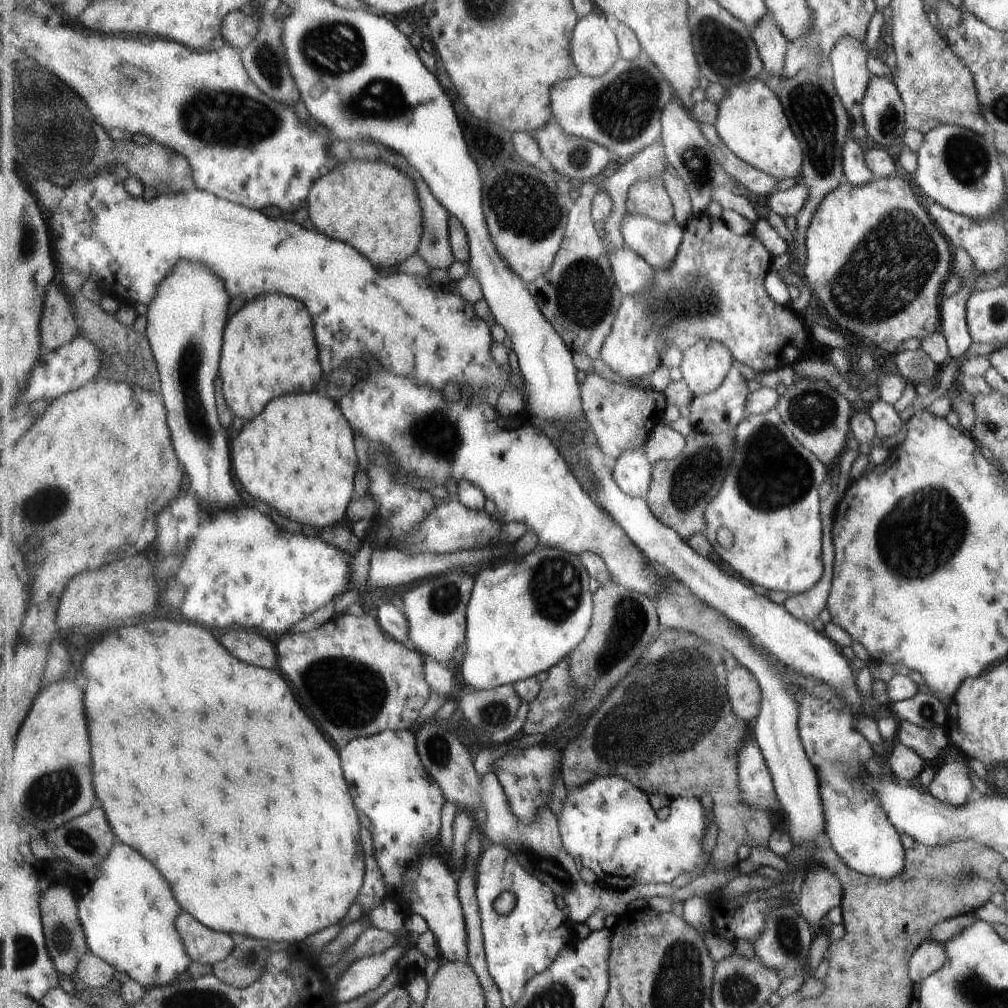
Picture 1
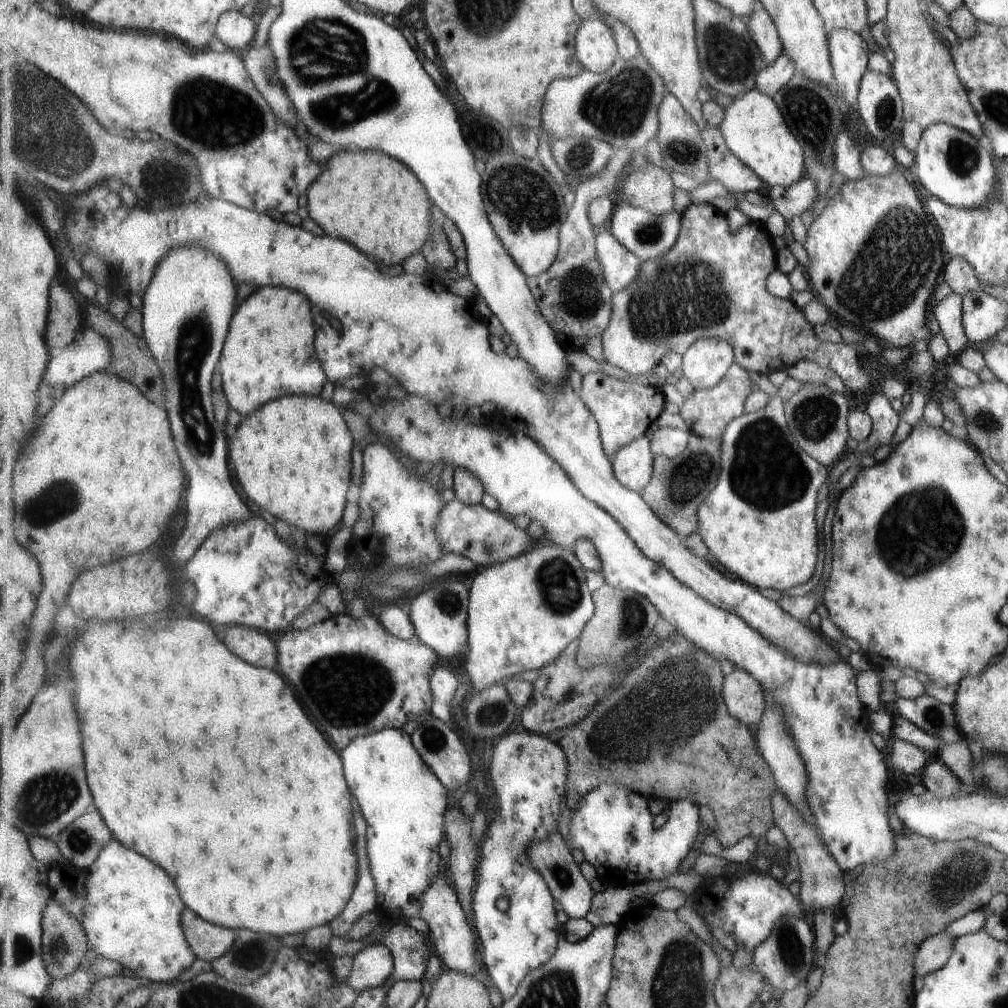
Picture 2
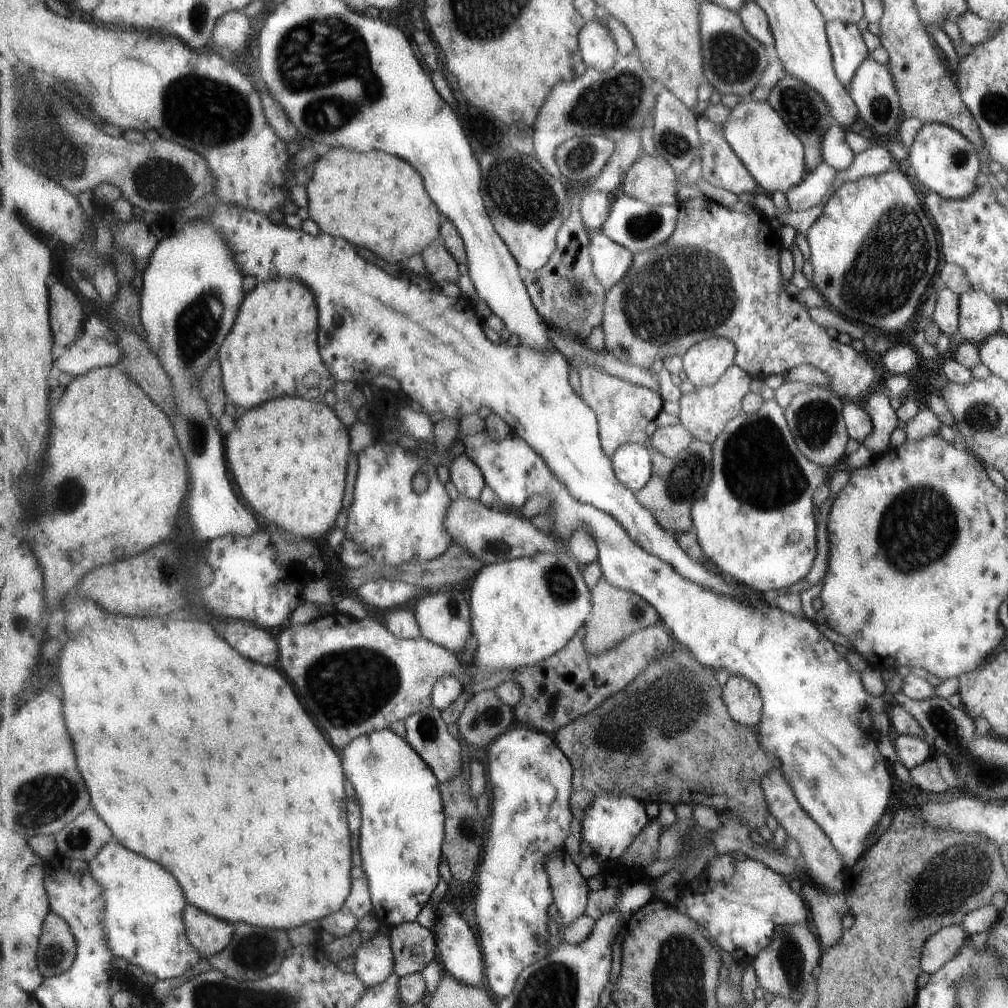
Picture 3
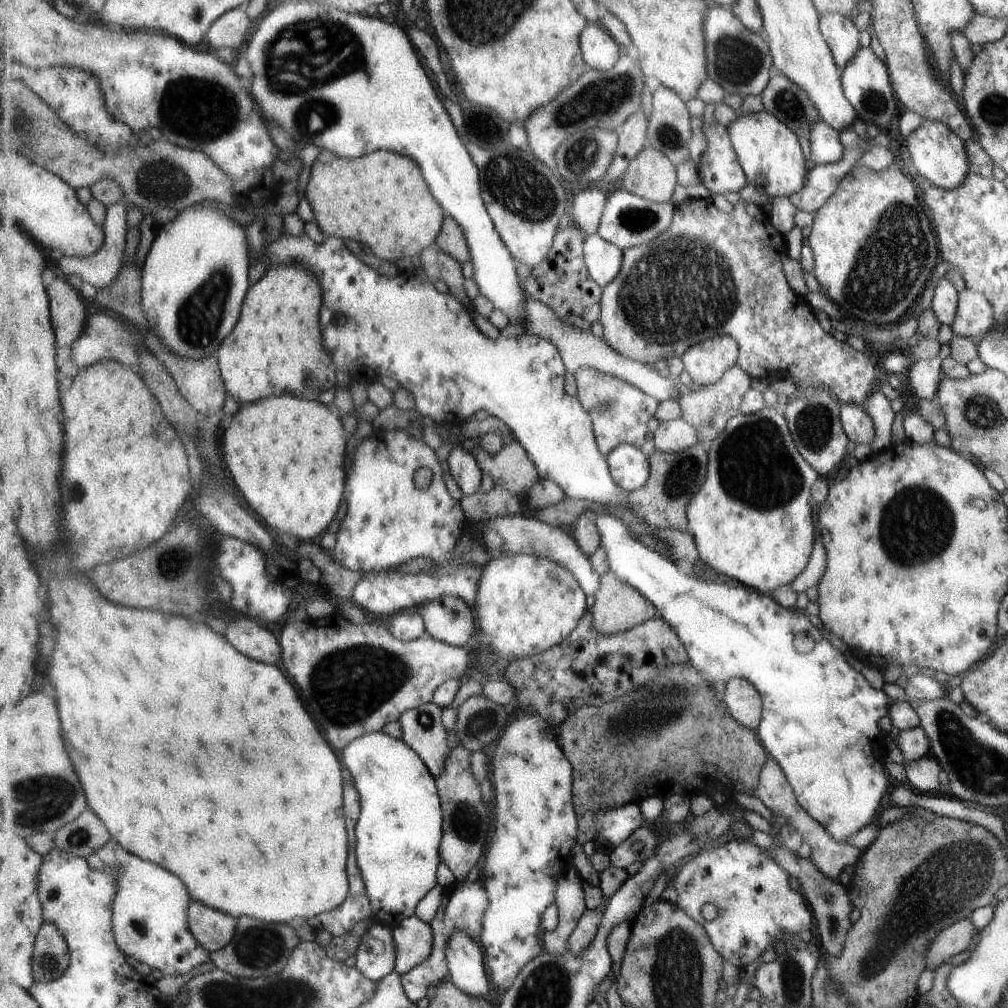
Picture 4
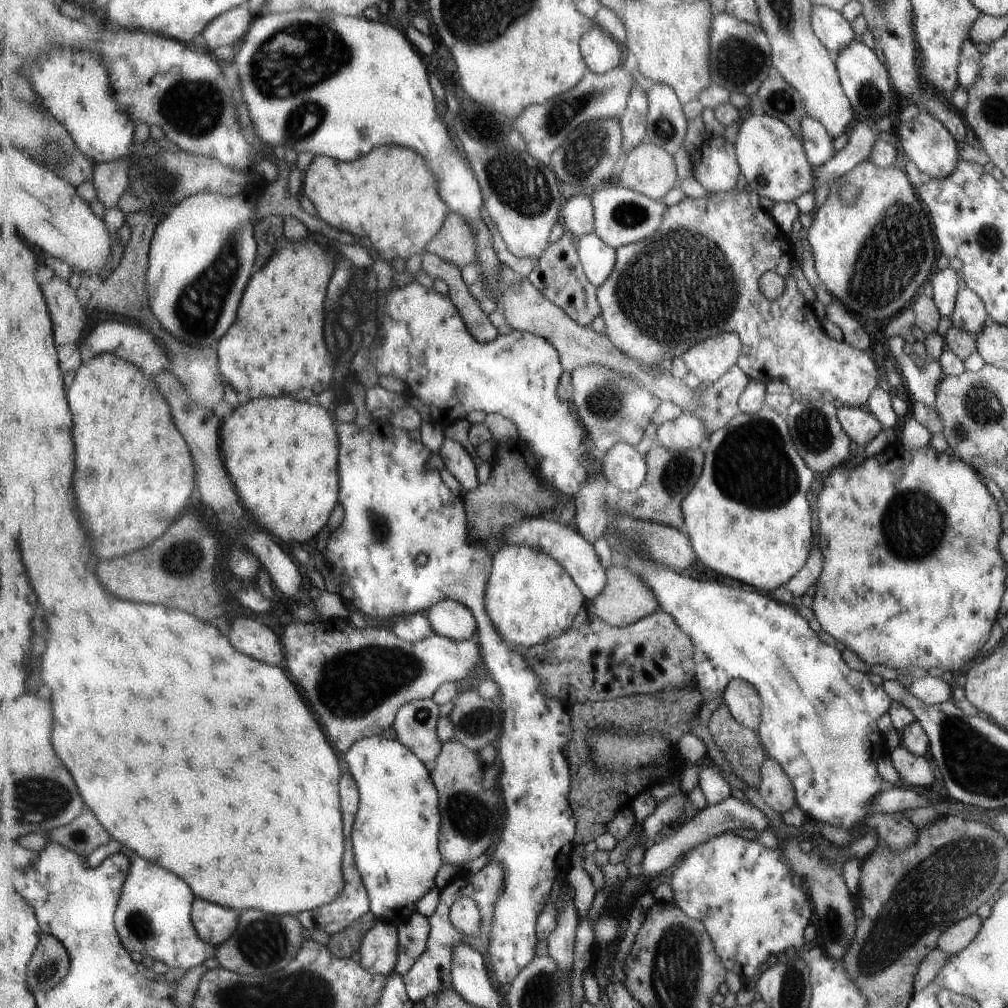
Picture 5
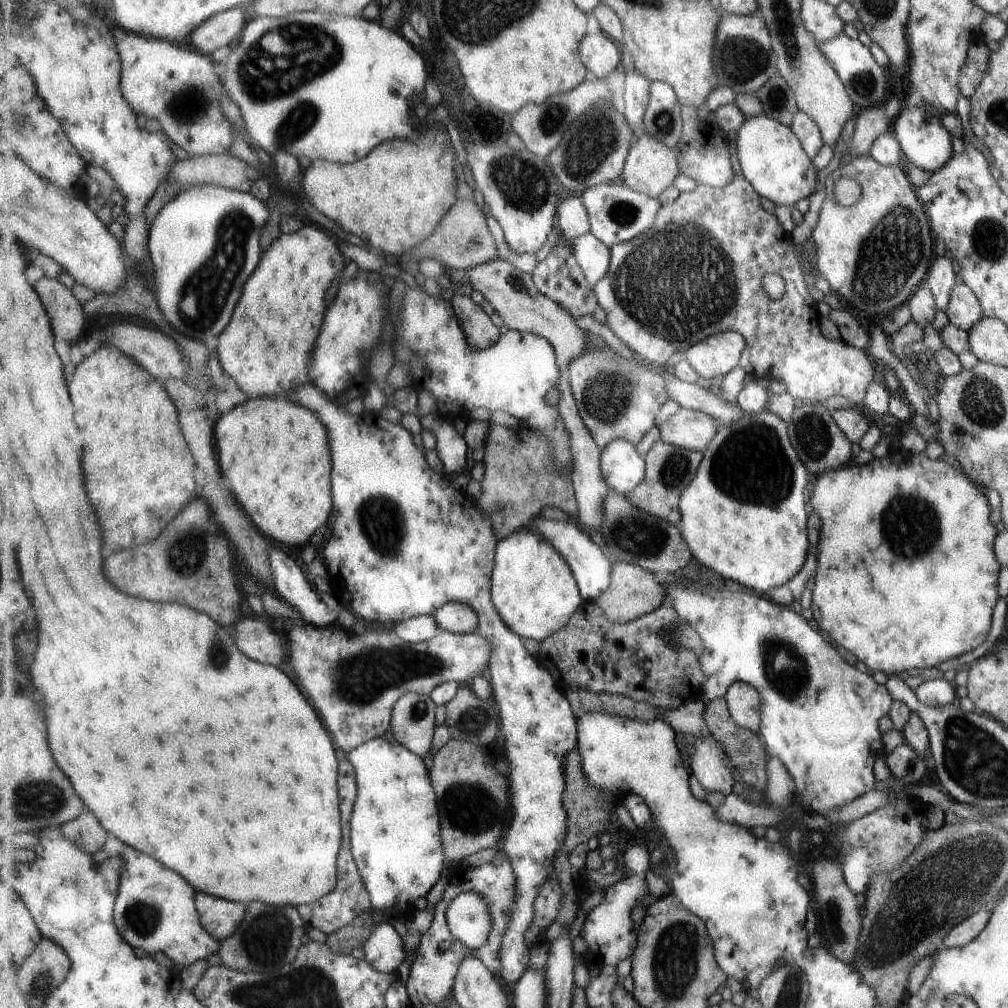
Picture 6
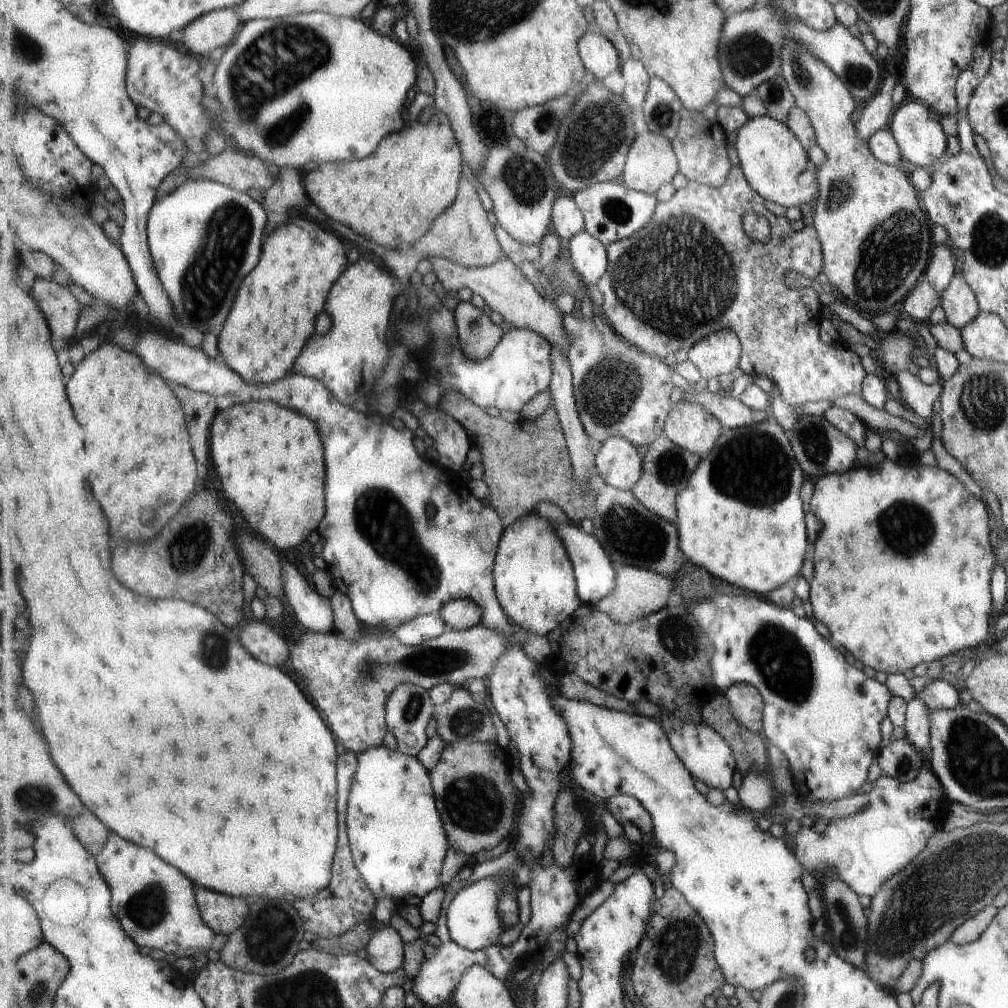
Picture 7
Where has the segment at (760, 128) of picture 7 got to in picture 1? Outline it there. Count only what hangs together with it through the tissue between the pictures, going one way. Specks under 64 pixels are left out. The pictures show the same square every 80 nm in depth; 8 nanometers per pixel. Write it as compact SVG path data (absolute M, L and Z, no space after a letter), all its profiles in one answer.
M759 78L728 90L727 96L719 105L718 119L714 124L720 140L734 155L779 182L795 178L801 164L799 146L793 136L791 122L783 110L776 92Z

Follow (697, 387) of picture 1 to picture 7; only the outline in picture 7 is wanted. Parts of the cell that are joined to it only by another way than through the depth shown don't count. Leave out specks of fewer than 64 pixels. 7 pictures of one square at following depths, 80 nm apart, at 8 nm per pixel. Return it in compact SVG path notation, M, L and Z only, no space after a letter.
M729 329L712 332L687 351L688 360L699 368L704 380L717 379L740 368L742 354L740 338Z

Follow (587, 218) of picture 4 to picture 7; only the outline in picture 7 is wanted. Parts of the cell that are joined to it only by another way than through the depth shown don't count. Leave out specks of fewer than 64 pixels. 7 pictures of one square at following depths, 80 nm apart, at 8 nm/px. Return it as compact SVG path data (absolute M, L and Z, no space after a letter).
M571 196L559 197L552 210L553 231L566 243L576 234L586 230L583 211Z

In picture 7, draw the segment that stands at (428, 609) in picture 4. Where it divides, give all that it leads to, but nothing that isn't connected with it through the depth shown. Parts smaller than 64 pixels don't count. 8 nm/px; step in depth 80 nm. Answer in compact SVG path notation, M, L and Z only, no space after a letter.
M455 599L443 606L439 613L450 628L456 631L481 625L484 618L482 608L473 599Z

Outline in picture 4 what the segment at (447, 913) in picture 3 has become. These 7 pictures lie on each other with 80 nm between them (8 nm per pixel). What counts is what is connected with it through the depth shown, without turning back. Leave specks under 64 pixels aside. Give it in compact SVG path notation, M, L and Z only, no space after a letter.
M460 928L450 938L445 952L450 968L450 978L455 986L468 995L488 1000L491 984L487 978L485 956L473 936Z

